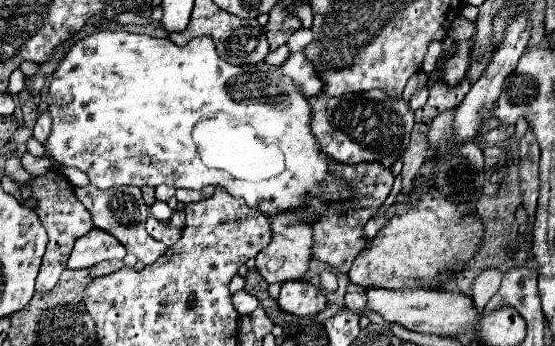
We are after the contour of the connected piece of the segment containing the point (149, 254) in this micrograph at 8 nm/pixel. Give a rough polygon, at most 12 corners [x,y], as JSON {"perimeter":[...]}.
{"perimeter":[[136,186],[76,188],[96,228],[142,264],[166,252]]}

